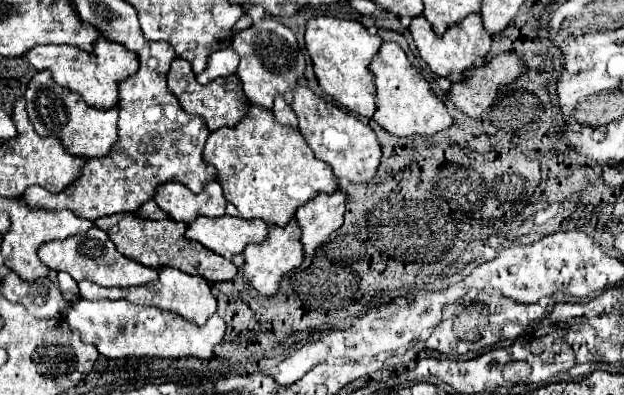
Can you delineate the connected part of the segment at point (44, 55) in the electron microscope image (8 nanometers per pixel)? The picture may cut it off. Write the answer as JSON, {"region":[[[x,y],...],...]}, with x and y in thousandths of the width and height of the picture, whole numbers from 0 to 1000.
{"region":[[[162,101],[162,111],[155,111],[155,122],[143,137],[143,132],[130,132],[120,116],[63,116],[53,122],[53,132],[43,132],[40,147],[59,172],[59,177],[79,177],[85,182],[85,203],[104,223],[111,223],[114,233],[123,233],[143,268],[159,273],[159,278],[175,278],[184,273],[191,263],[191,208],[197,208],[200,197],[213,192],[223,177],[223,142],[210,127],[204,127],[200,116],[181,106],[175,111],[175,101]]]}

